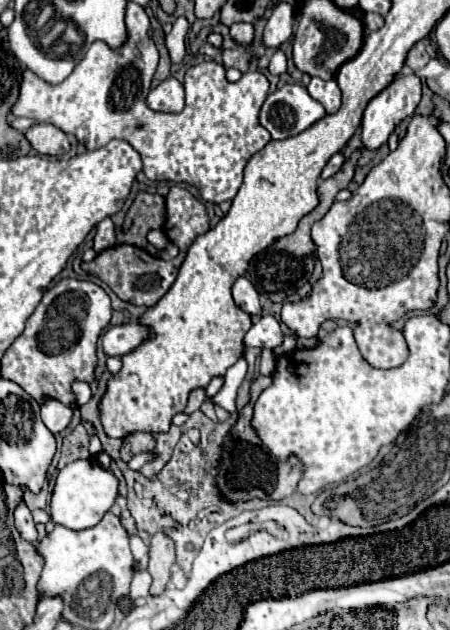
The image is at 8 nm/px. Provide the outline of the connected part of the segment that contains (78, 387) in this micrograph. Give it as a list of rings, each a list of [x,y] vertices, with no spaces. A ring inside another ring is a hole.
[[[75,381],[75,385],[71,385],[71,391],[75,393],[75,403],[77,405],[83,405],[83,403],[87,403],[91,399],[91,389],[83,381]]]

